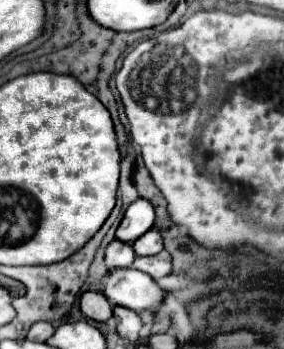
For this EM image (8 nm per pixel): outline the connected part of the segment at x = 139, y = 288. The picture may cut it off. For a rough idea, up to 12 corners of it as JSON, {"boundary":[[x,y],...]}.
{"boundary":[[143,271],[105,275],[111,305],[157,313],[165,291]]}

